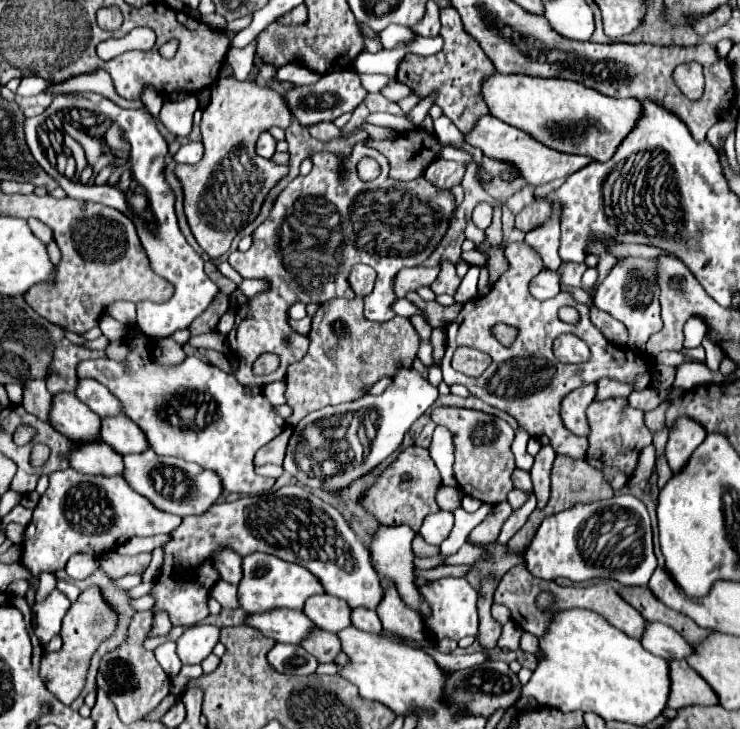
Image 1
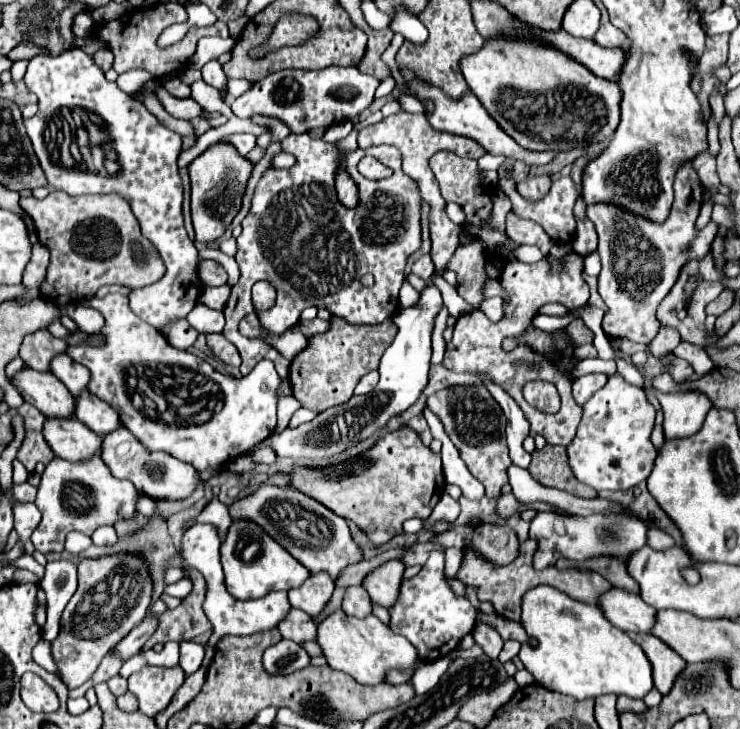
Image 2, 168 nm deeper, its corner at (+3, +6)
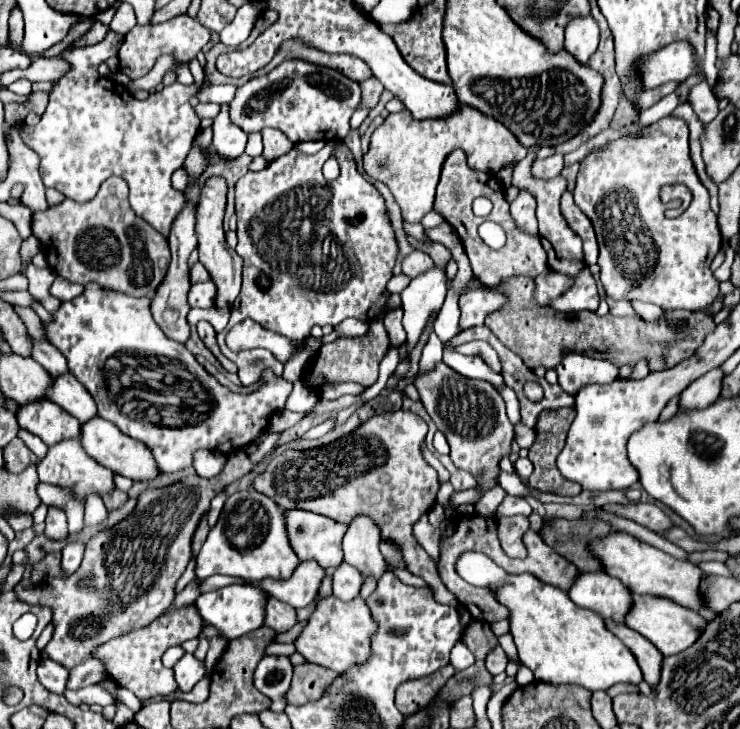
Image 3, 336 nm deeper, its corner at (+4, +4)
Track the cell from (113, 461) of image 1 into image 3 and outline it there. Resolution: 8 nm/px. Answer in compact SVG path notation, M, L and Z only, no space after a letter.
M50 400L20 404L16 420L22 430L42 438L46 446L64 438L80 438L80 422Z

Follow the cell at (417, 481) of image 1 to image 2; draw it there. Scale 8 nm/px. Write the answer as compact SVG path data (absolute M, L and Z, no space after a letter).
M403 426L381 438L353 462L321 470L295 468L291 486L321 500L323 506L341 518L353 520L373 544L381 546L395 534L401 534L401 524L407 518L429 516L429 510L433 510L445 490L445 478L441 456L433 454L409 426Z

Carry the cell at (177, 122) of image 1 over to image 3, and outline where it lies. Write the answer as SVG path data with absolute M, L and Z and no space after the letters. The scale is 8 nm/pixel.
M198 104L196 114L200 118L216 118L220 112L220 104Z

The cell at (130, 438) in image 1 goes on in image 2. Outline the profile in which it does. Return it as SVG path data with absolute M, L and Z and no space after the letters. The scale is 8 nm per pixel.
M81 394L75 398L75 418L89 426L99 436L107 436L113 430L123 428L121 416L107 402L93 394Z

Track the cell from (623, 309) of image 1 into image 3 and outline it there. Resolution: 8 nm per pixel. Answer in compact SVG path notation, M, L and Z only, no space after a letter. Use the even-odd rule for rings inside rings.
M666 116L662 120L658 120L656 124L650 124L646 130L642 132L636 132L636 134L630 134L630 136L620 136L618 140L612 140L608 142L606 146L590 152L588 156L584 156L580 160L580 172L578 172L578 180L576 180L576 188L574 188L574 202L578 204L578 208L592 220L594 224L594 230L596 230L596 236L598 236L598 244L600 244L600 258L598 258L598 266L600 266L600 280L604 284L604 290L610 298L614 300L642 300L642 302L652 302L652 304L658 304L660 308L664 310L672 310L672 308L684 308L684 310L704 310L706 306L710 306L716 298L718 298L718 280L714 278L712 270L710 270L710 262L714 260L714 256L718 254L720 246L722 246L722 236L720 236L720 230L718 230L718 222L716 222L716 214L710 210L710 204L708 204L708 190L702 186L702 182L698 180L696 176L696 170L692 166L692 160L690 160L690 152L688 152L688 124L682 120L682 118L676 118L676 116ZM666 184L688 184L688 188L692 190L692 204L690 208L670 220L664 216L664 204L660 202L660 188L666 186Z

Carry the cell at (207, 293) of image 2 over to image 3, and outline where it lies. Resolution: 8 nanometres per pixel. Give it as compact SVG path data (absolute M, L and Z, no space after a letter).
M202 282L202 284L192 284L190 294L188 294L188 304L194 308L212 308L216 302L216 288L212 282Z

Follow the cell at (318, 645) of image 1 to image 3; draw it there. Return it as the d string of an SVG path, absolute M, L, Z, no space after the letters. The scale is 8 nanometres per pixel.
M274 596L266 598L266 616L264 616L264 626L270 626L276 632L286 632L296 624L296 610Z

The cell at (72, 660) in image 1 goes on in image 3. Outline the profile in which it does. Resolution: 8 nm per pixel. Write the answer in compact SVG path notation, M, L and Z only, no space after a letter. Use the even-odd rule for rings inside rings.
M234 452L214 478L192 474L170 486L144 490L130 516L112 528L102 528L88 540L84 560L74 574L64 574L60 552L36 562L30 578L20 580L14 592L28 604L48 604L52 608L54 634L44 648L48 656L64 664L64 668L74 668L88 658L92 648L98 648L116 632L142 628L156 620L176 596L176 582L192 558L192 536L200 518L208 512L210 500L250 468L248 456ZM90 618L102 622L88 622Z

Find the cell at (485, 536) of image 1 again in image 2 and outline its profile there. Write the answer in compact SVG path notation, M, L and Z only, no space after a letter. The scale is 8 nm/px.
M503 494L503 496L497 498L497 508L495 508L495 512L497 512L499 518L509 520L513 514L519 514L521 510L525 510L525 506L521 506L521 504L513 498L513 494Z

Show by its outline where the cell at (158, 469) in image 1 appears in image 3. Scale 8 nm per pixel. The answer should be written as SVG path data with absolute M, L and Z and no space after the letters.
M94 416L86 424L82 424L80 442L82 442L82 448L88 452L88 456L98 460L98 464L104 464L112 472L122 474L130 480L150 480L160 472L152 460L152 454L148 452L148 448L144 448L144 444L132 440L130 436L120 432L120 428L116 428L112 422L100 416Z

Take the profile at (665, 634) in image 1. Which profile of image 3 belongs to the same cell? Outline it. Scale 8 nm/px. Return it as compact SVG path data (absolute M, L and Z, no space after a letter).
M580 572L570 586L568 596L576 606L590 608L602 618L610 618L620 624L632 606L628 588L606 572Z

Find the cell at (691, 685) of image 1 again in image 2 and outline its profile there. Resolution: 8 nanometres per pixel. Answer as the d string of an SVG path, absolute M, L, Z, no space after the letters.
M637 634L637 636L633 636L633 640L645 650L645 654L653 666L655 688L663 696L667 696L675 684L675 678L687 668L687 662L657 636Z

